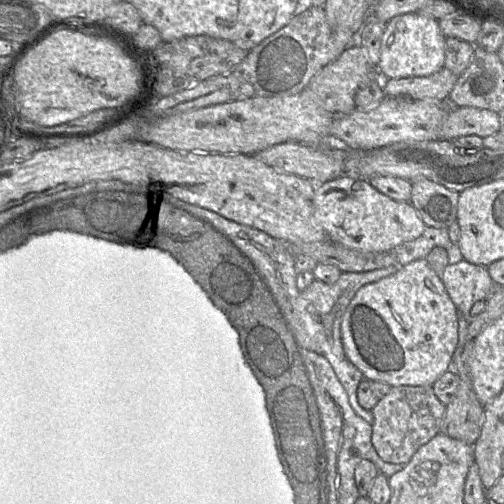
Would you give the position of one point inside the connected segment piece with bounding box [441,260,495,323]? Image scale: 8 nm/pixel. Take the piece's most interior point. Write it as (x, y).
(466, 283)

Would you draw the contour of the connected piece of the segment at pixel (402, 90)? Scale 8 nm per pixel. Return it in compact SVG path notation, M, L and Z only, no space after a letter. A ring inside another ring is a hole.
M446 67L428 76L383 78L383 91L389 97L448 102L458 75Z

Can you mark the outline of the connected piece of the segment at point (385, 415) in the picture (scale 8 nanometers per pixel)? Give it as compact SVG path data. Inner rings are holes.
M392 386L371 411L374 417L372 443L378 455L385 462L407 464L422 445L441 432L446 406L437 398L432 386Z

